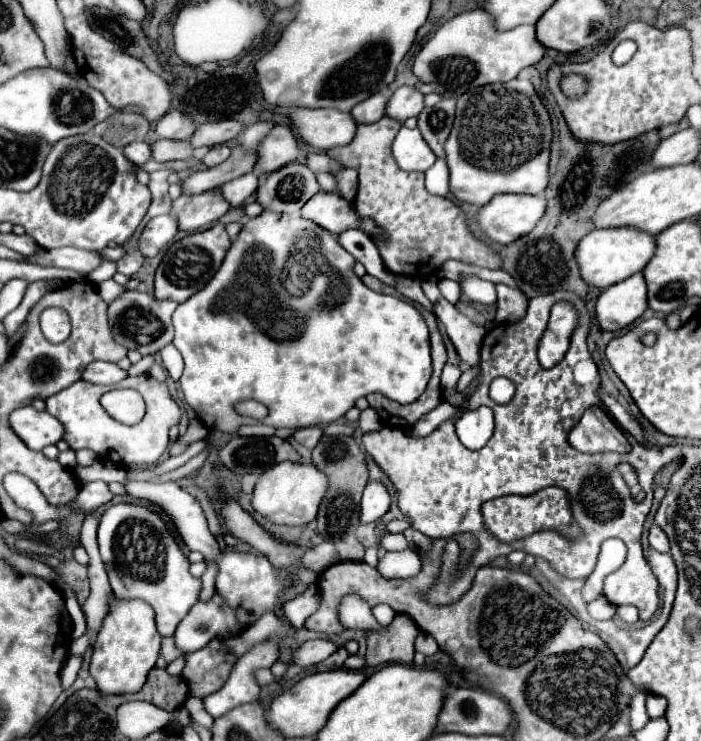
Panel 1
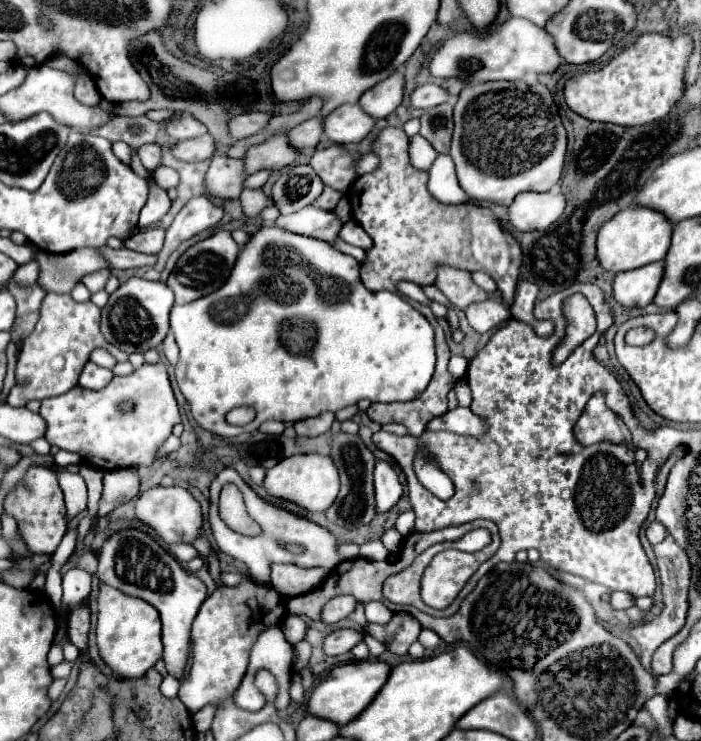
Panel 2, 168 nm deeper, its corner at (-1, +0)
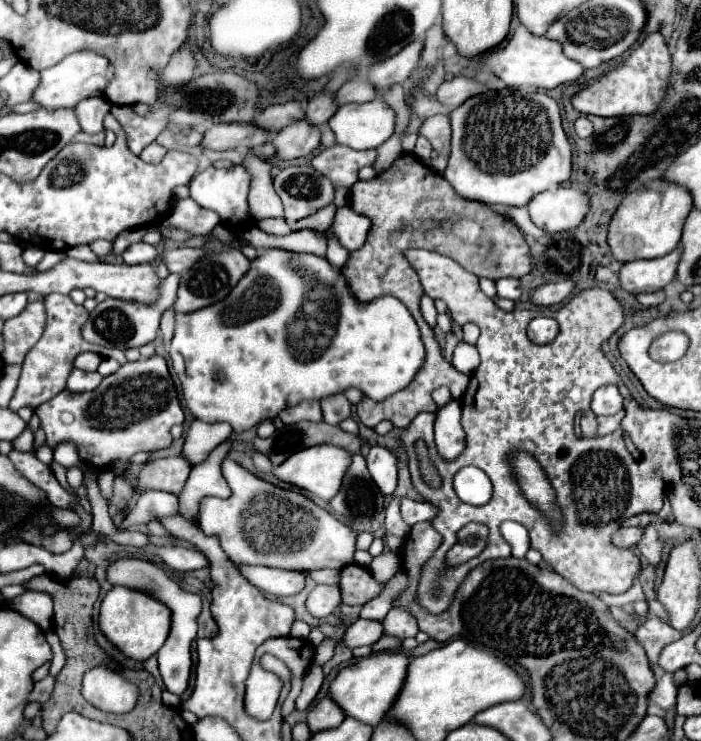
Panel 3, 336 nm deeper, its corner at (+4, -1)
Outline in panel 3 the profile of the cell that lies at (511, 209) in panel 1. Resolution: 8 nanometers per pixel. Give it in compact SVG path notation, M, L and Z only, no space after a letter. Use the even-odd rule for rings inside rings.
M557 187L543 193L537 193L529 205L531 221L543 231L557 233L577 227L583 215L589 211L589 201L581 191L573 187Z

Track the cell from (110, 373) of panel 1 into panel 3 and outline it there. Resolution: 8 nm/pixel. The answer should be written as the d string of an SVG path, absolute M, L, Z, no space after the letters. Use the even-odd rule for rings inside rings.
M73 369L71 375L69 375L69 381L67 381L67 387L73 391L73 393L83 393L83 391L93 391L97 389L97 385L101 383L101 375L95 371L95 373L87 373L87 371L81 371L81 369Z

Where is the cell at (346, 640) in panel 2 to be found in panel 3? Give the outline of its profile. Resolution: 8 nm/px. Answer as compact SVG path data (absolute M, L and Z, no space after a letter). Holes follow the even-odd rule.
M357 619L355 623L351 623L343 637L341 637L341 643L347 645L349 649L355 649L355 647L361 647L361 645L373 645L383 633L383 627L381 623L371 623L371 621L363 621L363 619Z

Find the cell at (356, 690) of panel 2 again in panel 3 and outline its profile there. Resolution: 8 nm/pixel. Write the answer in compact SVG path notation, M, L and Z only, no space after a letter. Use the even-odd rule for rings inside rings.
M371 653L353 665L343 667L329 685L329 697L345 711L347 717L359 719L367 725L377 725L395 701L407 671L409 659L403 653Z

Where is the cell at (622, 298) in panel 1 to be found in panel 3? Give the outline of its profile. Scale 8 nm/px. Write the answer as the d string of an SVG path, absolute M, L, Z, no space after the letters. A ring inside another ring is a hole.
M675 249L659 259L641 259L625 263L619 271L621 287L631 295L653 293L663 289L675 277L679 255L681 249Z

